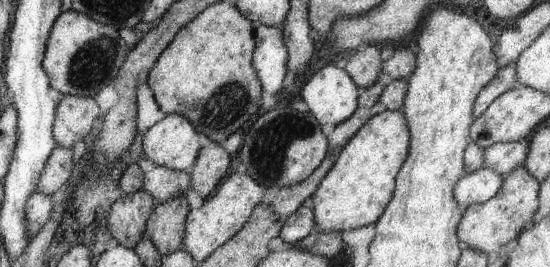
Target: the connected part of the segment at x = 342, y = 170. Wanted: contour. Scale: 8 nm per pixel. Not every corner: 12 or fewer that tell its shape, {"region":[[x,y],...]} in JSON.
{"region":[[387,109],[348,140],[286,218],[292,246],[312,228],[374,227],[407,161],[410,126]]}

